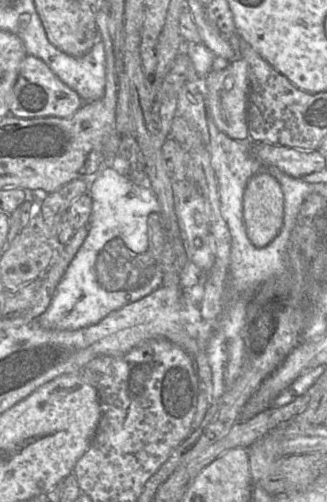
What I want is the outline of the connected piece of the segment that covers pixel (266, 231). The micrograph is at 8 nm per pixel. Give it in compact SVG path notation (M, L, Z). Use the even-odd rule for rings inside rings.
M267 172L250 178L243 196L246 233L253 245L267 246L283 225L284 195L280 183Z

